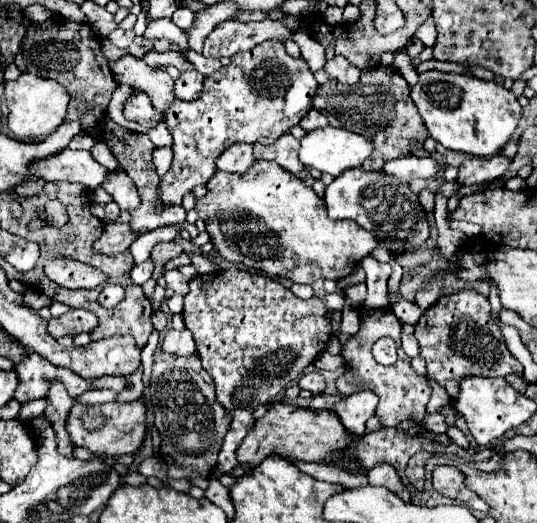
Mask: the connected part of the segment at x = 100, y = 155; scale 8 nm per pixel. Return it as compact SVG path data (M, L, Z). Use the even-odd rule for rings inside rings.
M97 141L97 143L93 145L91 155L93 155L93 159L95 159L99 165L103 165L103 167L109 167L109 169L119 167L119 165L117 165L117 161L115 161L115 157L111 155L109 147L107 147L103 141Z

